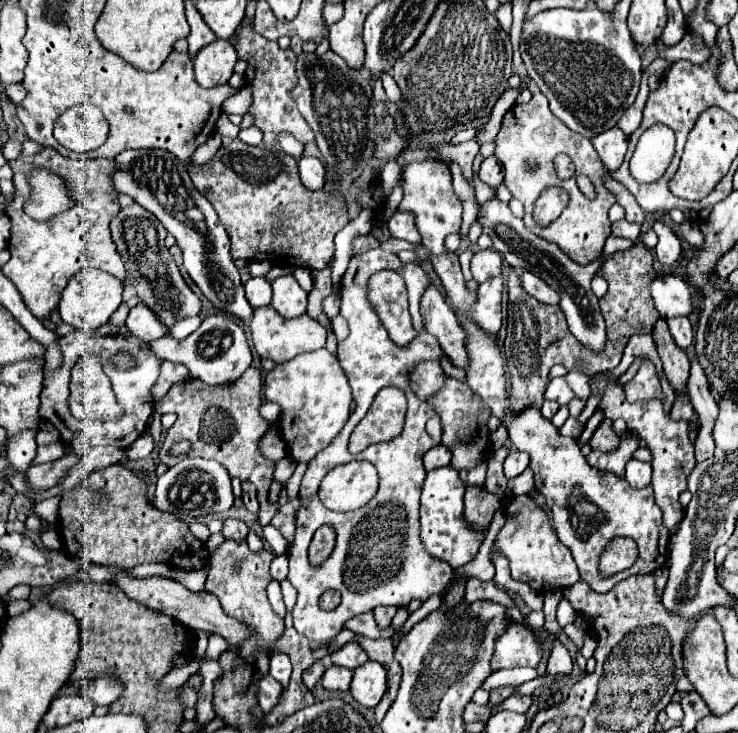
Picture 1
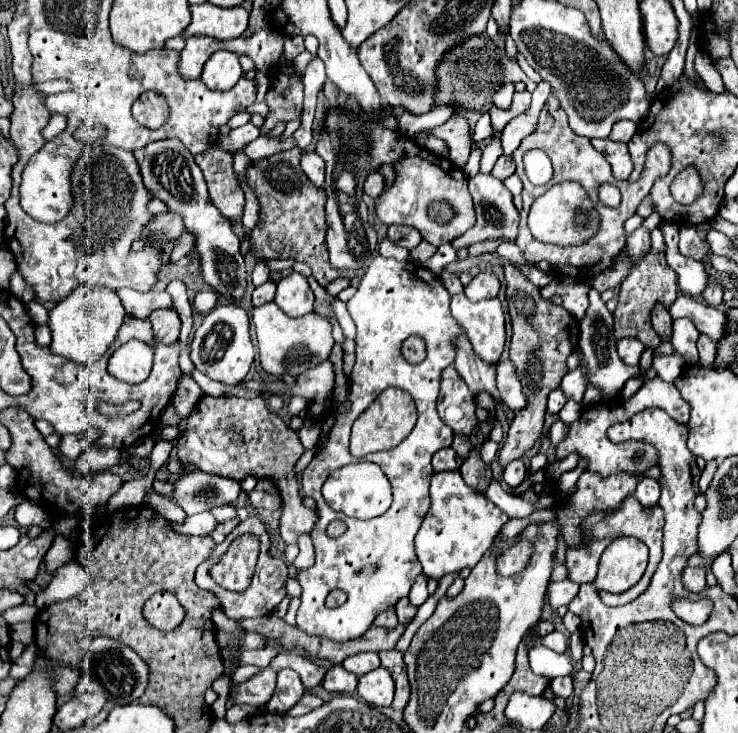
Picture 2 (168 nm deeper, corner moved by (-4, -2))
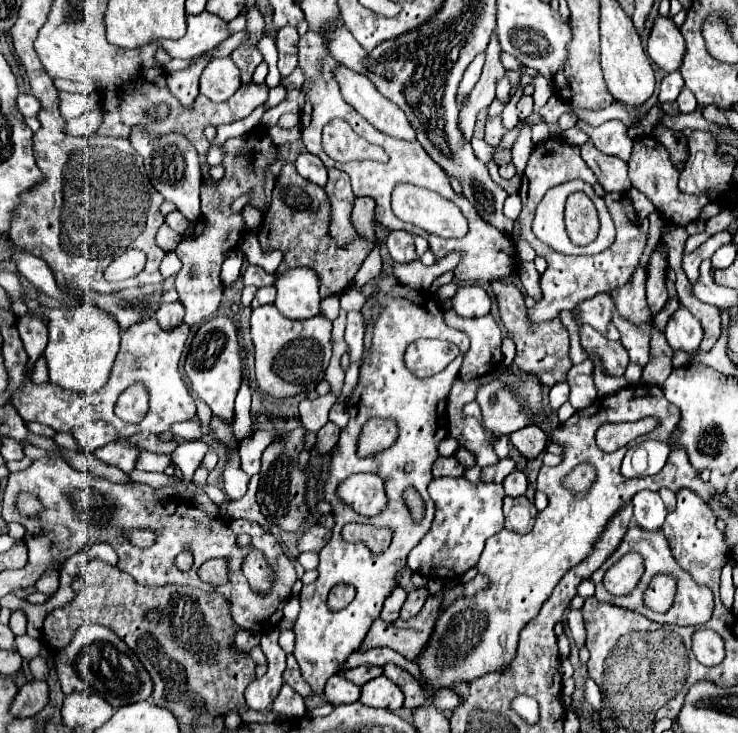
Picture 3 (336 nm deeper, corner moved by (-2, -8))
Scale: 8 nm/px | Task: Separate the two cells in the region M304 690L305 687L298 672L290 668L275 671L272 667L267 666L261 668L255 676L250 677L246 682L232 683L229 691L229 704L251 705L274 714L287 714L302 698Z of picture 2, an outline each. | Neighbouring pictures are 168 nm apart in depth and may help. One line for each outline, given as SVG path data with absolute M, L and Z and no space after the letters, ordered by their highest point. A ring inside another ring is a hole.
M267 666L246 682L232 683L229 691L229 704L245 704L264 709L274 695L277 686L277 671Z
M290 668L277 671L277 686L274 695L265 704L264 710L274 714L287 714L302 698L304 690L305 687L298 672Z

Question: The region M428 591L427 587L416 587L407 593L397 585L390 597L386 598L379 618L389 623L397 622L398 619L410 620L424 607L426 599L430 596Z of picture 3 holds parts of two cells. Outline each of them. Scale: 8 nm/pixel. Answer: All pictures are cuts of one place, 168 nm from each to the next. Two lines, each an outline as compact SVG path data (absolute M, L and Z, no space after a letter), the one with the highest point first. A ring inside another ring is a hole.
M397 585L397 588L391 592L390 597L386 598L382 609L381 618L383 622L397 622L399 619L399 612L404 605L407 592Z
M416 587L414 590L410 590L405 598L404 605L400 609L399 619L407 621L416 616L421 608L424 607L426 599L430 596L428 591L427 587Z

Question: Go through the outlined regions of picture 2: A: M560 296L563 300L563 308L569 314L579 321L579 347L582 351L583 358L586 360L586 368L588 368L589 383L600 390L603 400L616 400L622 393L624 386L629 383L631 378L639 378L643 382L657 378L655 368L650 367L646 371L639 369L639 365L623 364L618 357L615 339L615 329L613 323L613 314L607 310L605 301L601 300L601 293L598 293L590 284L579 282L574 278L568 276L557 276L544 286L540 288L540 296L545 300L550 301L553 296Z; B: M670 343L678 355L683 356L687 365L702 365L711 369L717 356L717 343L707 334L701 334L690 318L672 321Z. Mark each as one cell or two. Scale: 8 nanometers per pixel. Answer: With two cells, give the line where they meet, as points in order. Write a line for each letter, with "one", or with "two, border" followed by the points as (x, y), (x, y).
A: two, border (590, 286), (588, 288), (588, 306), (581, 321)
B: two, border (701, 334), (696, 341), (699, 362)

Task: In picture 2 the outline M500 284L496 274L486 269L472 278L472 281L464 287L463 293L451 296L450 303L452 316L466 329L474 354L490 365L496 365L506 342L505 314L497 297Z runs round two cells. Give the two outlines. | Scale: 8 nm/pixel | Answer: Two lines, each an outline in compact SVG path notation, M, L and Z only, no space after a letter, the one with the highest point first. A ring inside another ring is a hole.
M486 269L472 278L472 281L464 287L463 294L465 294L470 301L497 298L500 284L496 274Z
M463 293L451 296L452 316L466 329L474 354L490 365L496 365L506 342L505 314L500 302L498 297L470 301Z

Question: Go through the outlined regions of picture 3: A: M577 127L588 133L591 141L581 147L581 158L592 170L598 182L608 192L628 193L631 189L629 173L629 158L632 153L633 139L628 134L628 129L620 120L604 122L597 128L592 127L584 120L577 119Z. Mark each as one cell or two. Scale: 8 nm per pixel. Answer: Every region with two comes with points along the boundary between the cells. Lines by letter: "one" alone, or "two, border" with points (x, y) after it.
A: two, border (591, 140), (602, 151), (620, 157), (627, 163)

